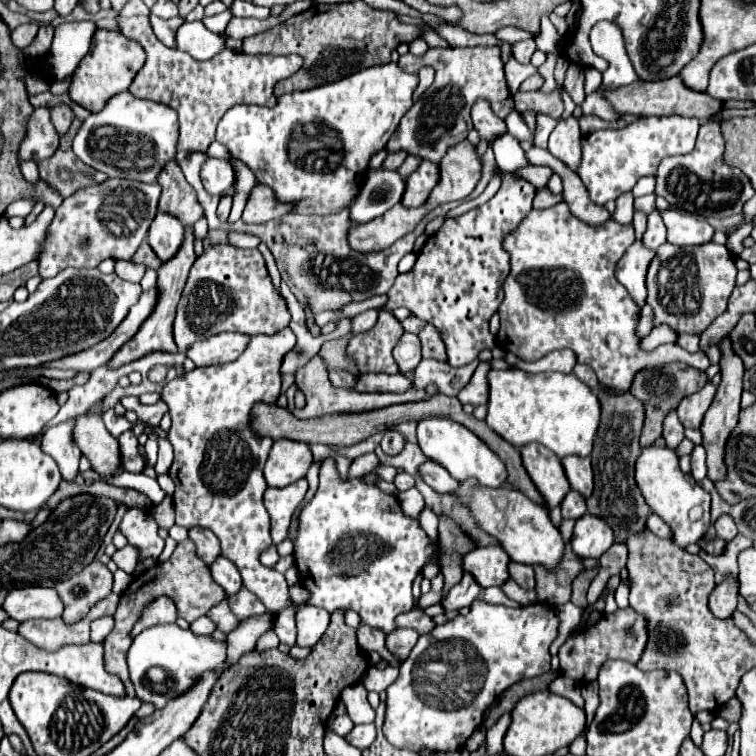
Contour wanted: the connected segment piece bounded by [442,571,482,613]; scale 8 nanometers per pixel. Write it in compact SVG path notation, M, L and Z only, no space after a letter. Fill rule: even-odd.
M464 571L462 581L450 589L448 597L442 601L442 607L446 609L446 613L452 609L458 611L460 607L472 605L472 601L480 597L480 591L482 591L482 587L476 583L476 579L468 571Z

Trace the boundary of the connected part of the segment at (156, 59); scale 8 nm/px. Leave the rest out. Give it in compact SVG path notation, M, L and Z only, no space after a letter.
M118 17L120 29L128 39L140 43L146 51L146 63L138 71L136 79L130 85L130 91L136 97L150 99L174 107L178 111L180 121L180 151L200 151L206 153L214 141L216 125L222 115L234 105L266 105L274 107L276 97L272 93L274 85L286 77L290 77L302 65L300 55L246 55L240 51L224 49L208 61L194 61L187 53L166 47L154 35L148 17Z

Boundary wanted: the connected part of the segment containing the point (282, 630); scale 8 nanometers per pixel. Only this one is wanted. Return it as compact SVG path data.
M280 611L276 615L276 635L282 643L288 647L296 645L296 623L294 623L294 613L292 611Z

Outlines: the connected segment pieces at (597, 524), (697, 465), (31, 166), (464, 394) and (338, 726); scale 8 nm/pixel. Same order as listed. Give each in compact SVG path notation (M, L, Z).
M586 513L584 517L580 517L576 521L574 535L572 535L572 551L578 557L598 559L602 553L608 551L608 547L612 543L614 543L614 535L612 535L610 527L606 527L606 523L602 523L602 519Z
M696 445L692 451L692 477L698 483L706 477L706 451L702 445Z
M20 161L20 169L22 169L22 175L28 181L36 181L38 179L38 165L36 165L36 161Z
M480 361L480 365L474 371L470 383L458 393L458 399L462 403L472 403L474 407L488 403L488 371L490 369L492 369L490 363Z
M348 715L334 717L334 719L330 721L330 729L332 729L334 733L338 733L340 737L344 737L344 735L346 735L346 731L350 731L352 727L354 727L354 723L350 721L350 717L348 717Z

